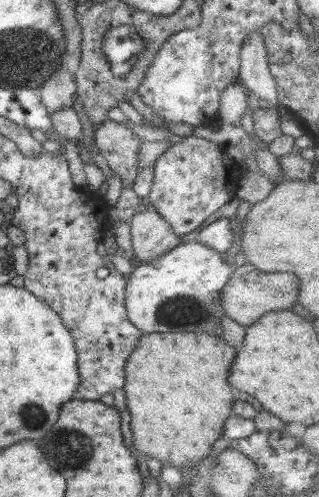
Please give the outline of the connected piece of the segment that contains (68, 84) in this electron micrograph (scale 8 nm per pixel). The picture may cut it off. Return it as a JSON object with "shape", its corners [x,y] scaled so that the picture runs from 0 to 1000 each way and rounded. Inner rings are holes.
{"shape":[[[191,127],[182,135],[116,181],[150,229],[197,215],[223,215],[223,197],[238,185],[235,163],[204,127]]]}

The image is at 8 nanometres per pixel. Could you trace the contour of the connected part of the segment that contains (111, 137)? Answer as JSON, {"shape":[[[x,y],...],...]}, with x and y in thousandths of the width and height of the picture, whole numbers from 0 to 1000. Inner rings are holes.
{"shape":[[[335,241],[295,266],[304,298],[354,348],[367,348],[386,376],[411,376],[436,346],[429,304],[439,280],[417,258]]]}

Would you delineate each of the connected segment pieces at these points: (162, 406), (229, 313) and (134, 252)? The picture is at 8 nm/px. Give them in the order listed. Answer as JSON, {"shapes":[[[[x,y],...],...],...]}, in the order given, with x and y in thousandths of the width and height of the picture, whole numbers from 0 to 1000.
{"shapes":[[[[561,668],[455,672],[423,690],[392,722],[389,771],[382,777],[398,825],[411,837],[417,897],[455,918],[492,922],[545,940],[580,942],[661,909],[661,895],[696,879],[696,857],[727,835],[724,789],[712,777],[712,744],[730,728],[737,704],[712,696],[693,680],[636,668]]],[[[768,531],[734,539],[718,565],[690,586],[693,618],[712,640],[743,648],[749,656],[781,656],[824,632],[906,624],[934,600],[931,571],[937,567],[918,551],[843,551]]],[[[480,419],[417,429],[408,439],[414,503],[404,509],[420,529],[467,527],[564,489],[520,443]]]]}

